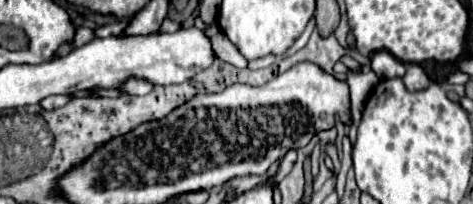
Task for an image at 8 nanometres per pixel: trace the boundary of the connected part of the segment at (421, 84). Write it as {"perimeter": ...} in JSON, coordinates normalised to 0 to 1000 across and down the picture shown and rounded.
{"perimeter":[[[860,319],[860,358],[852,368],[852,407],[865,446],[890,446],[907,426],[907,377],[903,358],[890,338],[890,319]]]}

